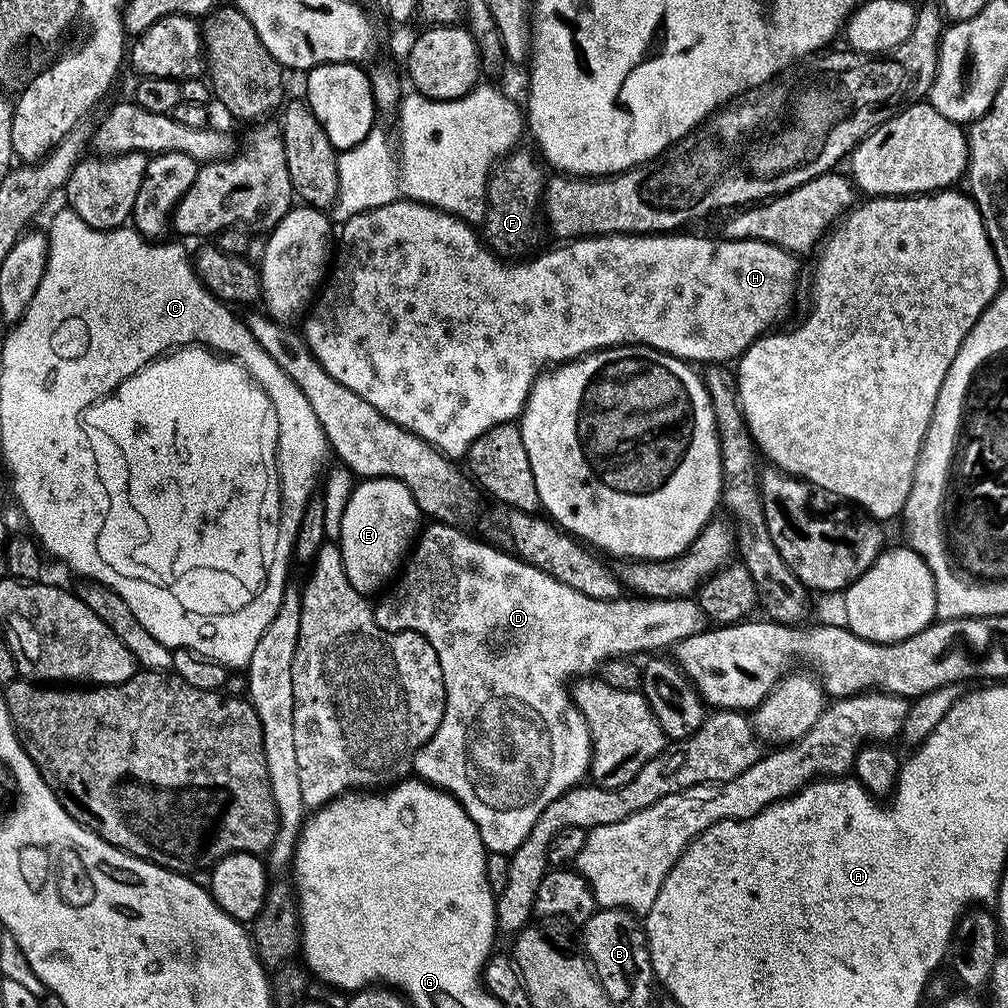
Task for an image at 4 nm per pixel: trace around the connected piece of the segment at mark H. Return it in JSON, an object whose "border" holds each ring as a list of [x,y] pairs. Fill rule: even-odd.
{"border":[[[397,198],[392,204],[350,217],[343,221],[341,228],[344,229],[340,232],[340,249],[337,247],[334,252],[332,277],[330,272],[302,324],[304,341],[330,378],[354,390],[358,398],[366,398],[366,402],[370,402],[370,406],[374,406],[374,410],[381,412],[390,422],[414,433],[449,458],[467,457],[469,446],[486,434],[486,430],[499,424],[513,423],[526,406],[533,382],[545,370],[567,364],[570,360],[579,360],[590,352],[617,346],[643,346],[665,352],[667,356],[677,356],[685,362],[735,361],[759,336],[773,331],[779,325],[776,323],[791,310],[796,300],[796,279],[800,276],[800,264],[796,261],[799,259],[785,248],[761,240],[680,236],[684,234],[586,236],[582,240],[561,243],[556,246],[560,248],[552,248],[541,256],[505,262],[485,245],[473,225],[465,224],[448,212],[431,208],[429,204],[418,204],[407,198]]]}

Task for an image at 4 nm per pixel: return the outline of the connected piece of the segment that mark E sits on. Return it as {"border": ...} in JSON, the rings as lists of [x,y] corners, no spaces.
{"border":[[[361,479],[353,487],[342,514],[338,543],[354,590],[365,594],[379,593],[397,575],[421,531],[420,520],[420,508],[400,480]]]}

